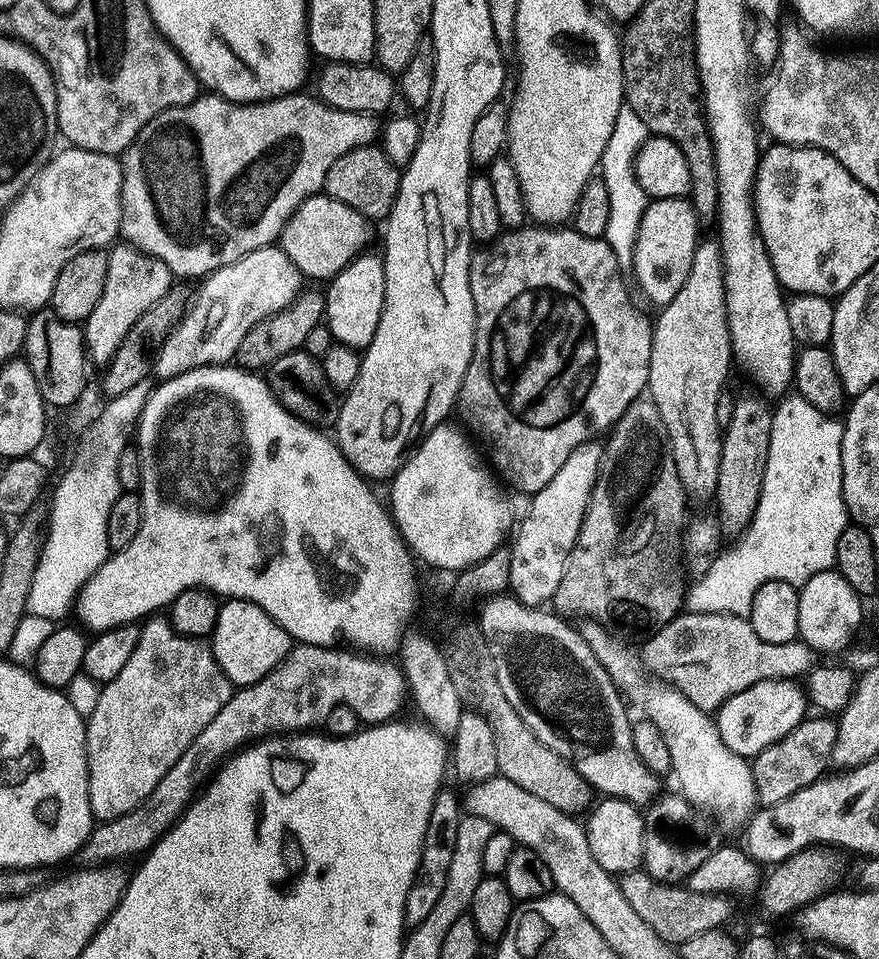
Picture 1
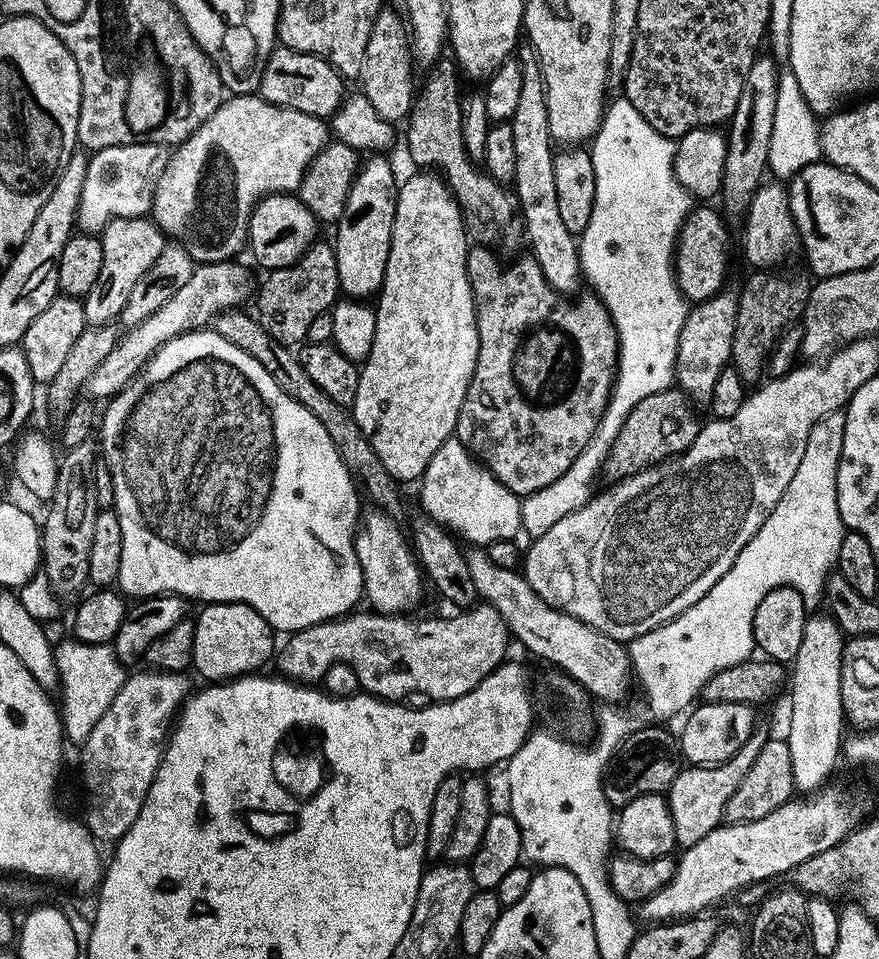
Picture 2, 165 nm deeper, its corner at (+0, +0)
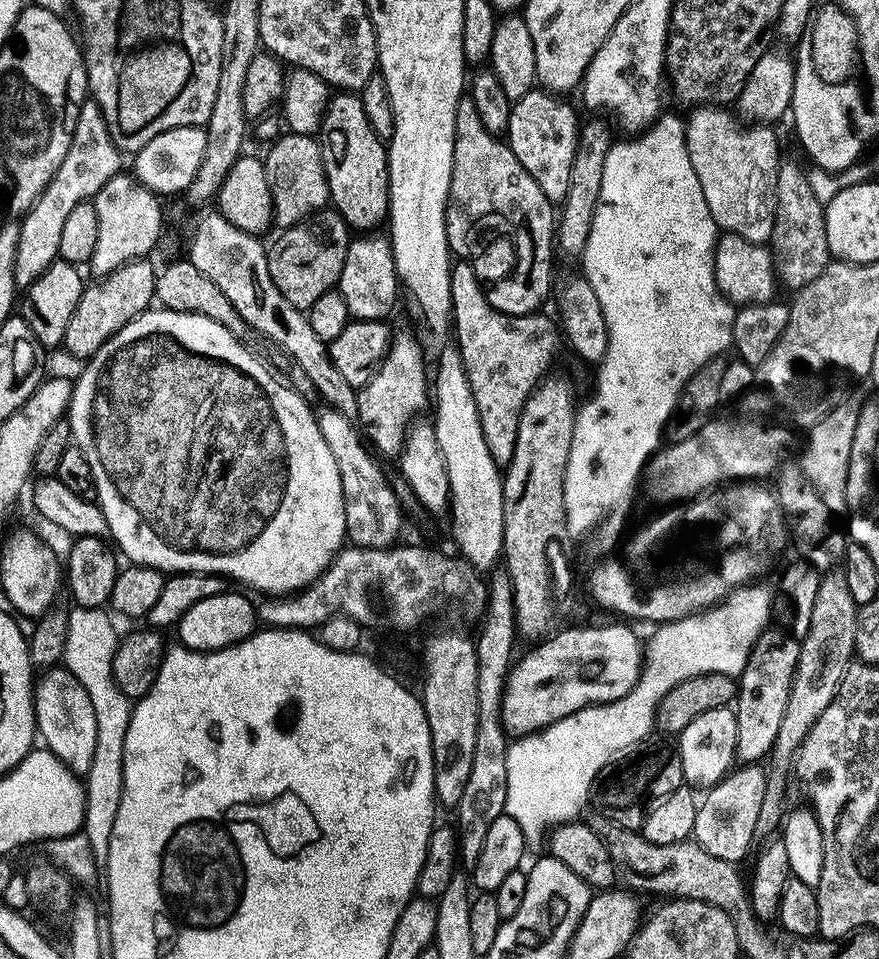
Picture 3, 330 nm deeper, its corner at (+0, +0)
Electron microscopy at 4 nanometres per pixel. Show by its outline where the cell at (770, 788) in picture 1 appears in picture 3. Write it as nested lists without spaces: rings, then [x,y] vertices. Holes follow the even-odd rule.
[[[759,763],[733,767],[723,780],[703,793],[696,806],[691,839],[700,844],[706,854],[736,864],[747,854],[752,839],[757,839],[758,814],[762,811],[762,798],[768,789],[769,777],[769,773],[760,767]]]

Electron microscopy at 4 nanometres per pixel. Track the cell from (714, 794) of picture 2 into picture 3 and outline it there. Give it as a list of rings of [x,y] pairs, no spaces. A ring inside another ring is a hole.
[[[779,626],[765,628],[761,636],[754,642],[746,666],[739,674],[734,701],[736,725],[738,726],[736,760],[741,765],[763,761],[763,756],[767,757],[771,753],[774,742],[778,738],[778,730],[782,726],[782,714],[786,714],[786,702],[790,702],[790,686],[794,682],[794,670],[798,666],[799,653],[800,640]]]

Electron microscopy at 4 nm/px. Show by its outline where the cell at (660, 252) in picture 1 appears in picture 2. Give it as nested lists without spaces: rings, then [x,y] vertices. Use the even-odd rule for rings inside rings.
[[[714,209],[689,211],[688,219],[680,225],[674,249],[674,275],[688,302],[703,302],[712,296],[719,296],[725,287],[724,279],[728,276],[728,228]]]

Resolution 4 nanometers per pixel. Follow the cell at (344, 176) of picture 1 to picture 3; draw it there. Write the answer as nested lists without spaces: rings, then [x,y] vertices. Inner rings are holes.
[[[284,134],[271,147],[266,160],[271,175],[275,179],[277,176],[284,187],[277,187],[274,192],[274,224],[278,226],[277,229],[283,230],[319,213],[329,203],[328,184],[325,180],[321,143],[316,136]]]

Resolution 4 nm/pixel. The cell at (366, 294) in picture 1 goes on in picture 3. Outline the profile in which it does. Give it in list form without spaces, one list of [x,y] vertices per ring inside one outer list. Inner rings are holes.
[[[338,92],[329,99],[318,139],[331,207],[340,212],[349,229],[372,230],[375,224],[383,225],[389,196],[387,145],[370,126],[357,93]]]

